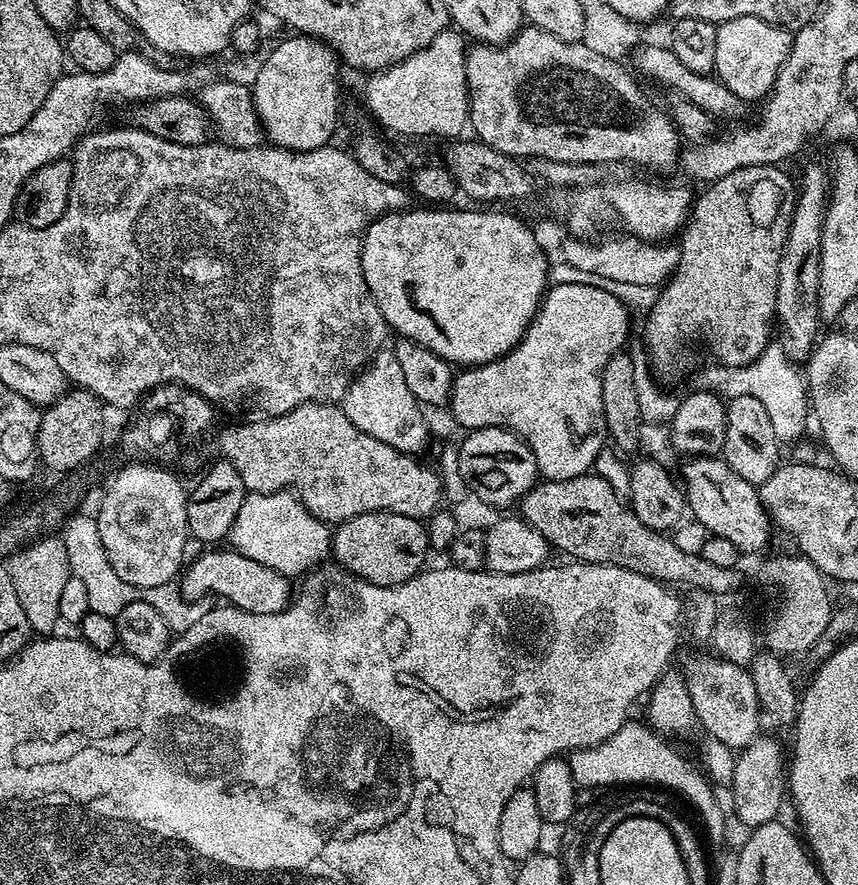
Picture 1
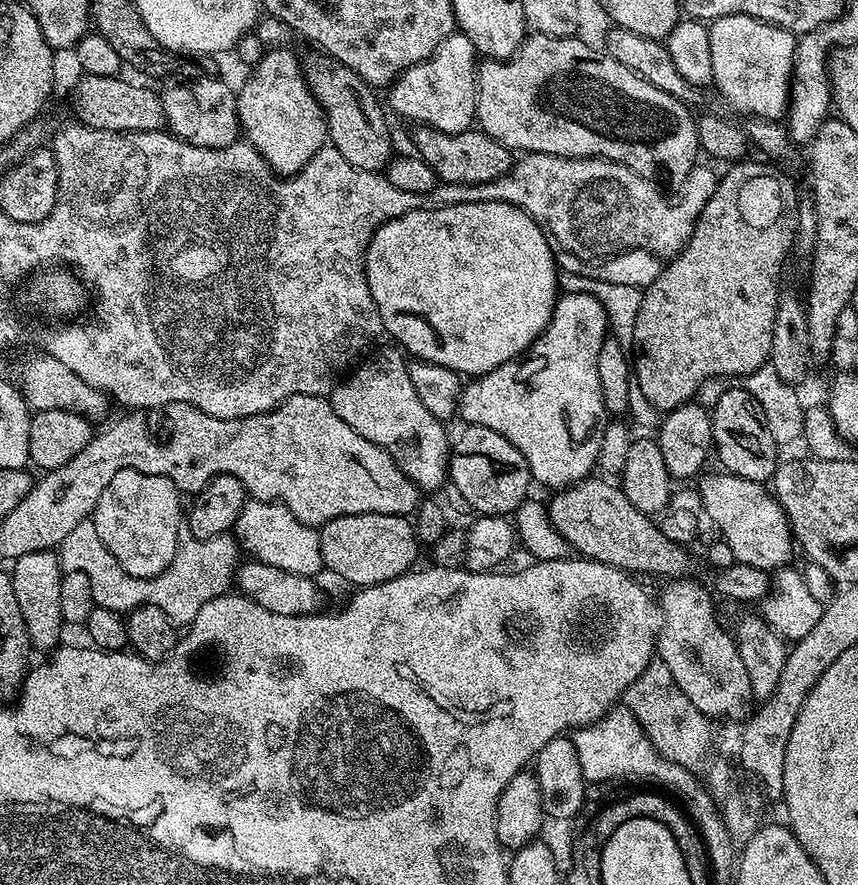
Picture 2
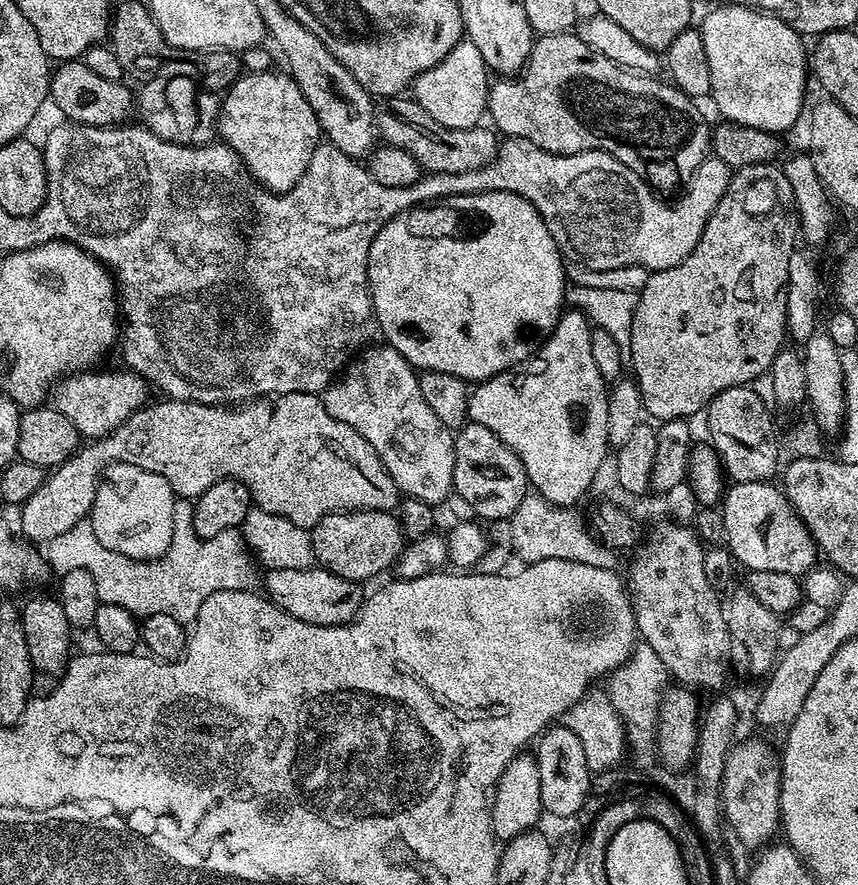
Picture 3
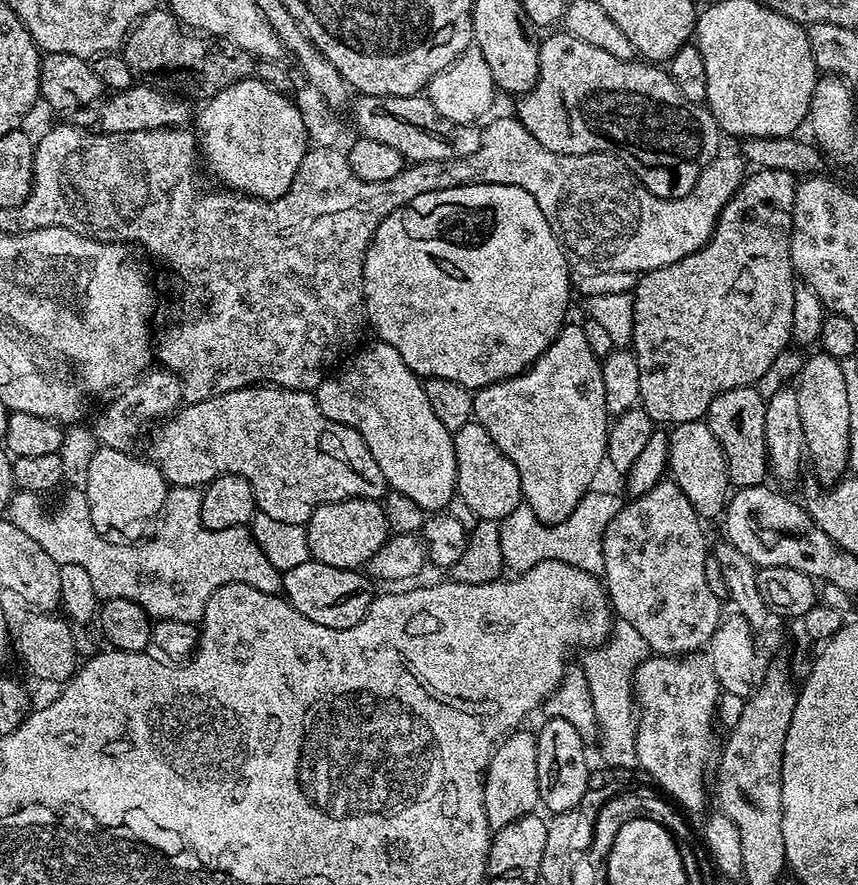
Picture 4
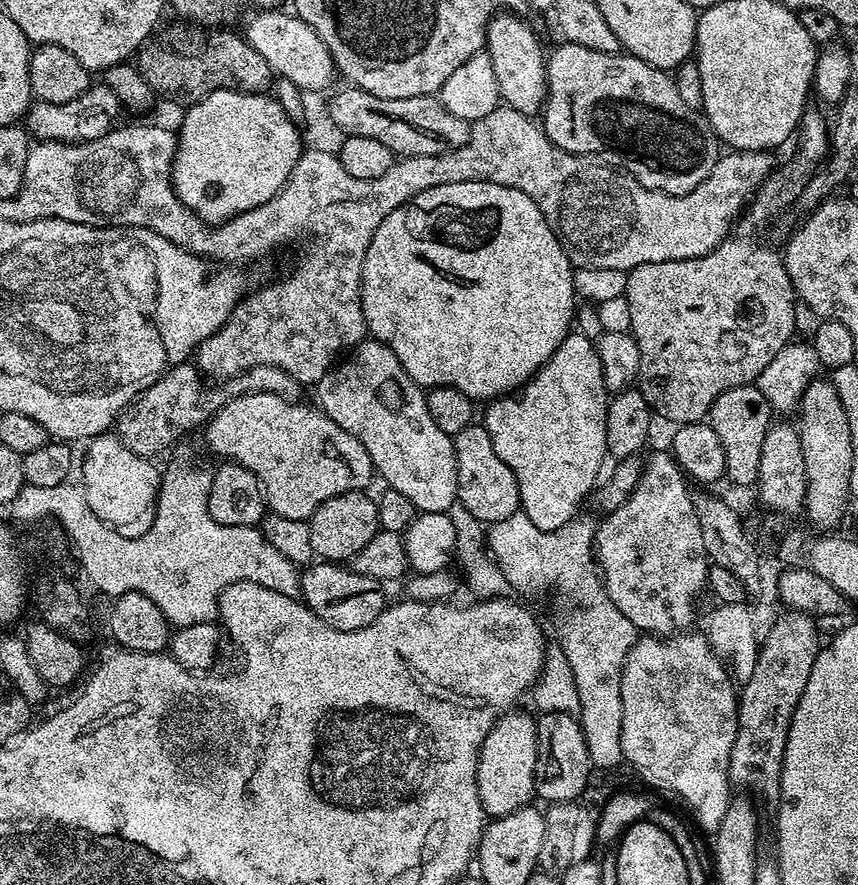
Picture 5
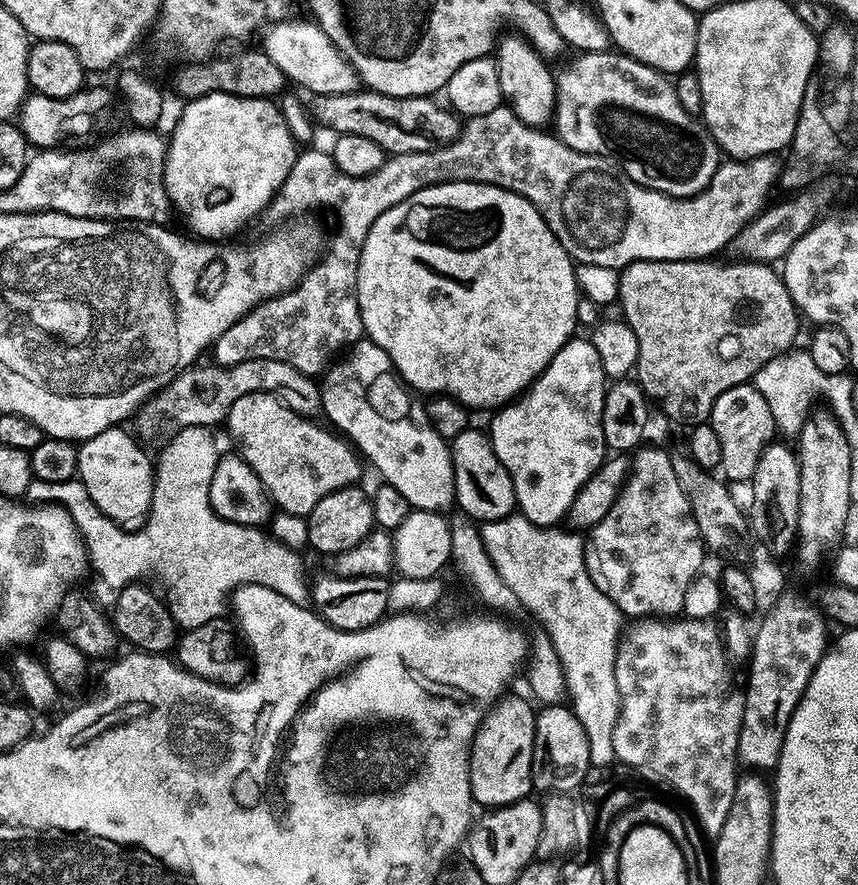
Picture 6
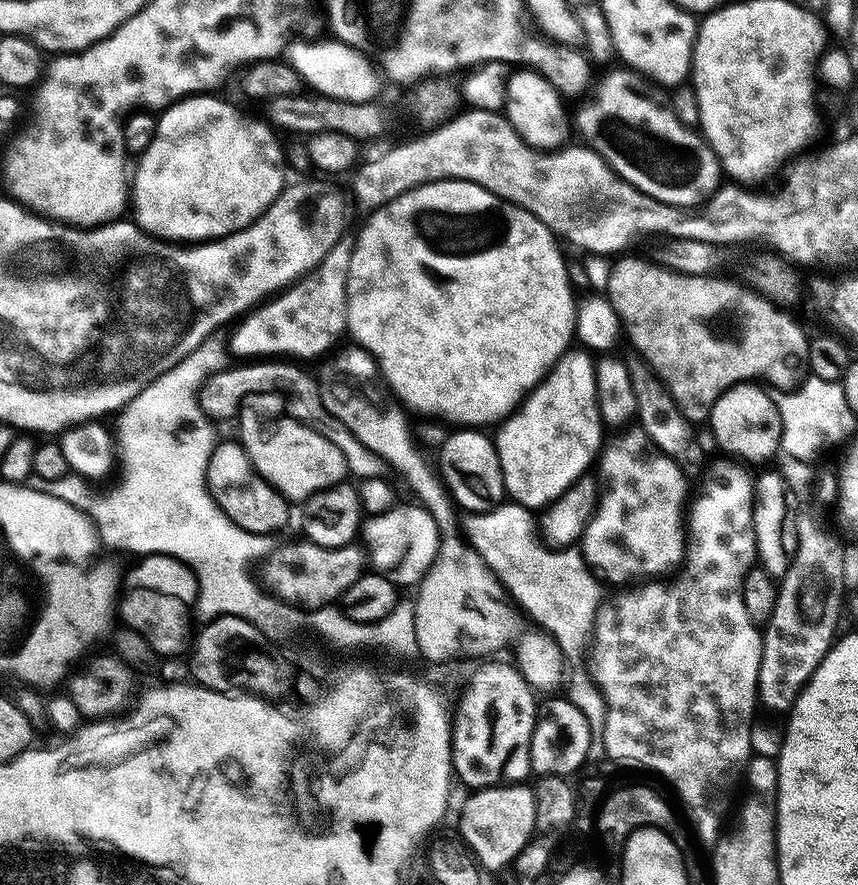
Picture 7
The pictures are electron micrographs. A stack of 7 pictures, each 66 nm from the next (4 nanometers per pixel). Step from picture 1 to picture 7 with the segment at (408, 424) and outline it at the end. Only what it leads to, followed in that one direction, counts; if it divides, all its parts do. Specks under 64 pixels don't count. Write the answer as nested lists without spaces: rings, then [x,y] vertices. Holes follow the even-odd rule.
[[[351,347],[345,352],[337,351],[331,357],[333,360],[318,372],[320,393],[322,402],[326,402],[326,410],[330,410],[330,414],[334,414],[334,418],[338,418],[338,422],[342,422],[342,426],[346,426],[346,430],[350,430],[350,434],[362,442],[362,446],[374,450],[374,454],[378,454],[389,469],[393,468],[408,483],[409,490],[417,496],[415,499],[419,507],[426,509],[434,518],[441,537],[460,536],[462,528],[458,516],[456,520],[457,505],[433,461],[431,464],[420,453],[422,448],[414,435],[414,428],[408,425],[409,413],[393,396],[372,353],[367,348]]]

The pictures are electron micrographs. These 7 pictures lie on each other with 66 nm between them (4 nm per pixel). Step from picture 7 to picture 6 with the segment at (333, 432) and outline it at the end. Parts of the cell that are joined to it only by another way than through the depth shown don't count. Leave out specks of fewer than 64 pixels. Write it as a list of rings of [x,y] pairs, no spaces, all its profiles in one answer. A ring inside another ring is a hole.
[[[254,358],[227,366],[200,367],[193,366],[173,375],[159,392],[140,405],[134,421],[136,420],[137,428],[135,431],[141,441],[167,442],[178,429],[186,426],[206,428],[217,426],[216,424],[223,425],[234,402],[238,402],[238,398],[246,398],[246,394],[255,392],[270,392],[279,396],[287,408],[294,410],[300,416],[316,418],[321,415],[322,394],[319,383],[286,362],[270,358]]]

